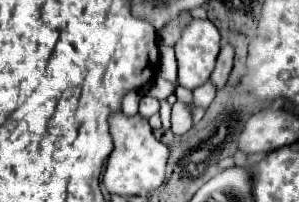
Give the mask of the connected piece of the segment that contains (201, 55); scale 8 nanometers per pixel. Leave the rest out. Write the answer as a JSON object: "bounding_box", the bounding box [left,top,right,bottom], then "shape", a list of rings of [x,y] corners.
{"bounding_box":[175,20,219,90],"shape":[[[193,20],[183,30],[183,36],[175,46],[179,64],[179,84],[187,90],[203,86],[215,68],[219,50],[219,30],[209,20]]]}

